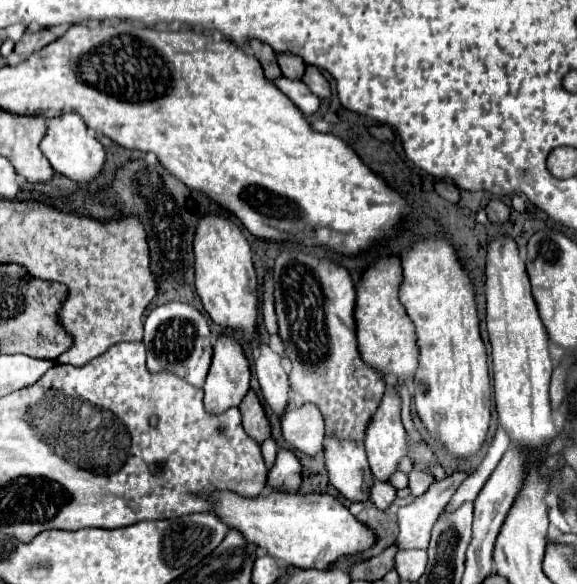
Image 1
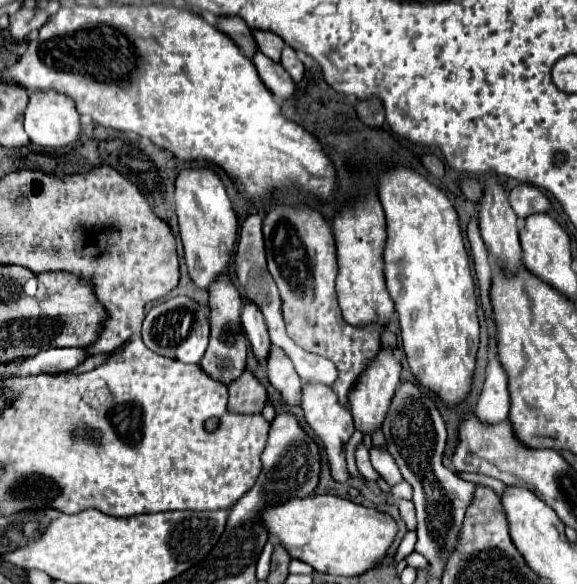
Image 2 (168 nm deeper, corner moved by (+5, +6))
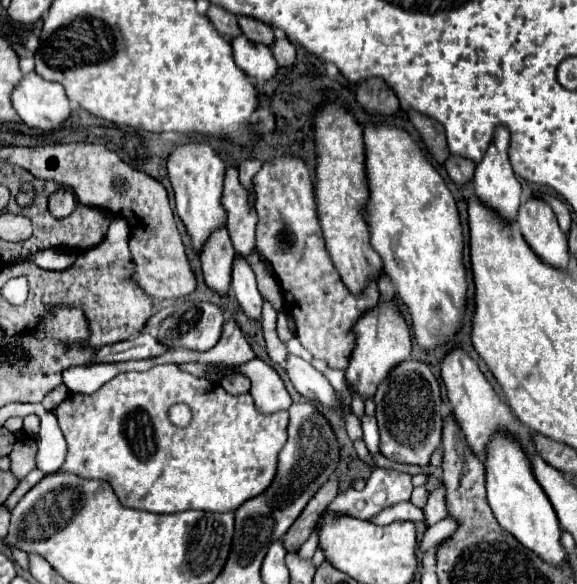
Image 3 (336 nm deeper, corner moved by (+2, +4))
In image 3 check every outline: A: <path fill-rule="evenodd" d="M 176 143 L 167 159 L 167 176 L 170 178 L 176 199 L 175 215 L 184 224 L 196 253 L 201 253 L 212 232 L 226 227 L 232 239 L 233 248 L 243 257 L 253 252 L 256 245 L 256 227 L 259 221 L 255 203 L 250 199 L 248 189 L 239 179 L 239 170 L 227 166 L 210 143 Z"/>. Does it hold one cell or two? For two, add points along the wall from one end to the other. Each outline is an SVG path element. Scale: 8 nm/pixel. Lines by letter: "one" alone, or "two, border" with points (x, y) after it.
A: two, border (227, 166), (225, 168), (220, 197), (220, 203), (226, 212), (225, 226)

